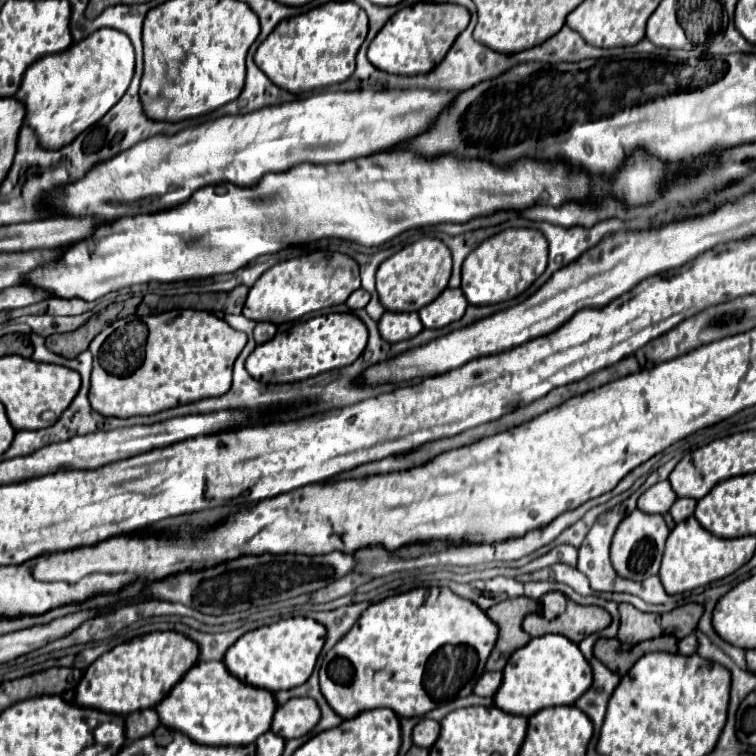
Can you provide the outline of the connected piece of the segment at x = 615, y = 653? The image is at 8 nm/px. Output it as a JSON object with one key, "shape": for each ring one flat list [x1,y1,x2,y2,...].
{"shape":[[604,637,594,645,594,655,608,669,612,669,614,673,620,673,620,675,624,675,640,659,640,653,636,651,636,647,624,651,624,649,620,649,618,639,604,639]]}

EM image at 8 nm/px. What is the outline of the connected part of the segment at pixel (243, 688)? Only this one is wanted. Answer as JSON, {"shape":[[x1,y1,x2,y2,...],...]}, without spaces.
{"shape":[[202,661,172,687,164,701,156,705,156,711,162,725,170,725,192,741,204,745,250,745,270,731,276,707,278,701,272,691,242,683,220,661]]}

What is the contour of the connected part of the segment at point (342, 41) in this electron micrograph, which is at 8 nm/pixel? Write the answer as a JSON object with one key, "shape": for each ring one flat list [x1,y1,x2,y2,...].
{"shape":[[328,1,326,5,316,7,304,15,280,21,280,25,276,25,276,29,268,35,268,39,258,47,254,61,278,87,290,93,304,93,346,81,354,73,354,59,360,45,366,39,366,33,368,33,368,15,364,13,364,9,360,9,354,1]]}

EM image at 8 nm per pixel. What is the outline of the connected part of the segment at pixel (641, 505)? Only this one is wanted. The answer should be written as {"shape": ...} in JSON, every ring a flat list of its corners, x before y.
{"shape":[[658,481,652,485,646,493,640,495,638,499,638,509,644,513,660,513,664,515,676,501,676,493,670,487,670,481]]}

